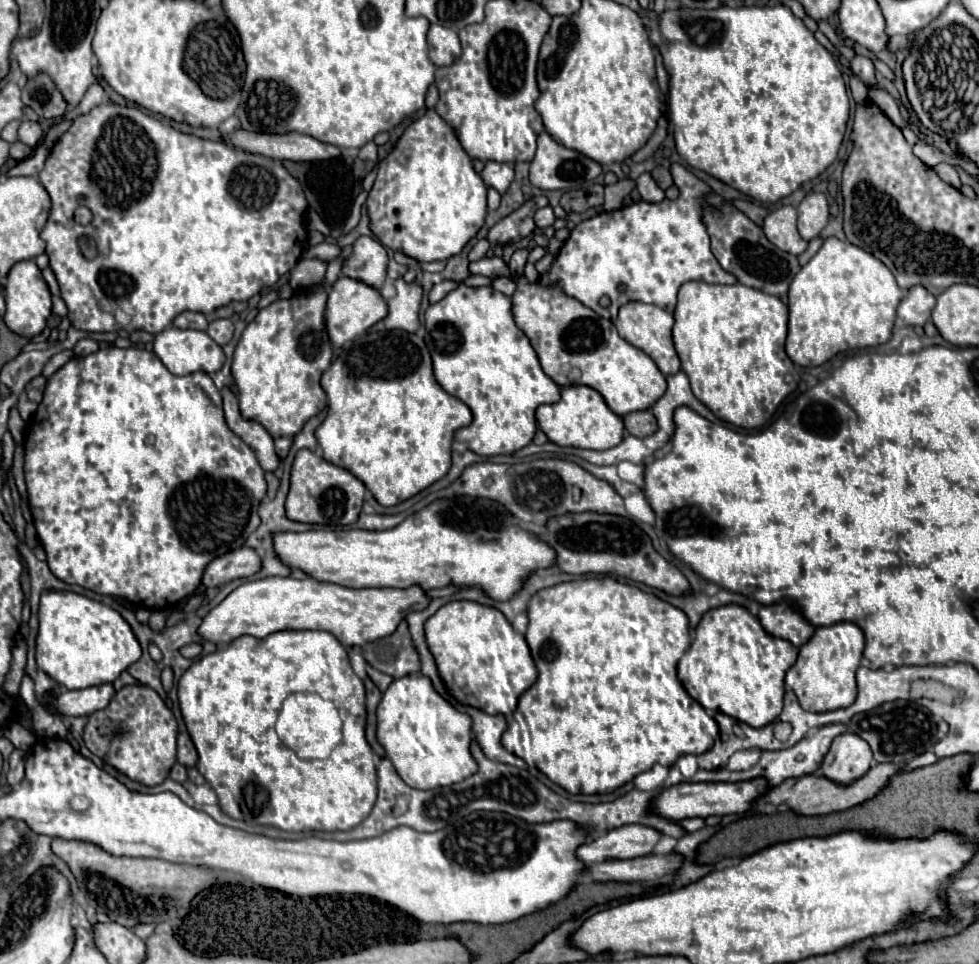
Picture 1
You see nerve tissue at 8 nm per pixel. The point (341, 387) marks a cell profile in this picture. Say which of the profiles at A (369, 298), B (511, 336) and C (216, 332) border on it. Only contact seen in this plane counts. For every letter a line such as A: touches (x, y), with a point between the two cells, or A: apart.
A: touches (354, 338)
B: touches (444, 389)
C: apart

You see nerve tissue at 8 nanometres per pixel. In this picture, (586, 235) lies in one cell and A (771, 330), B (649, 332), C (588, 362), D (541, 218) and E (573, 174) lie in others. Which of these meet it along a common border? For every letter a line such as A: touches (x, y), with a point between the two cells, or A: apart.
A: touches (700, 281)
B: touches (642, 301)
C: touches (577, 300)
D: apart
E: apart

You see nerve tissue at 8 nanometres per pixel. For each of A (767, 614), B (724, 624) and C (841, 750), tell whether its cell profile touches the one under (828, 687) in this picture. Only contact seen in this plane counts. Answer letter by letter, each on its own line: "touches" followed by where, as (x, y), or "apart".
A: touches (808, 640)
B: touches (790, 667)
C: apart

